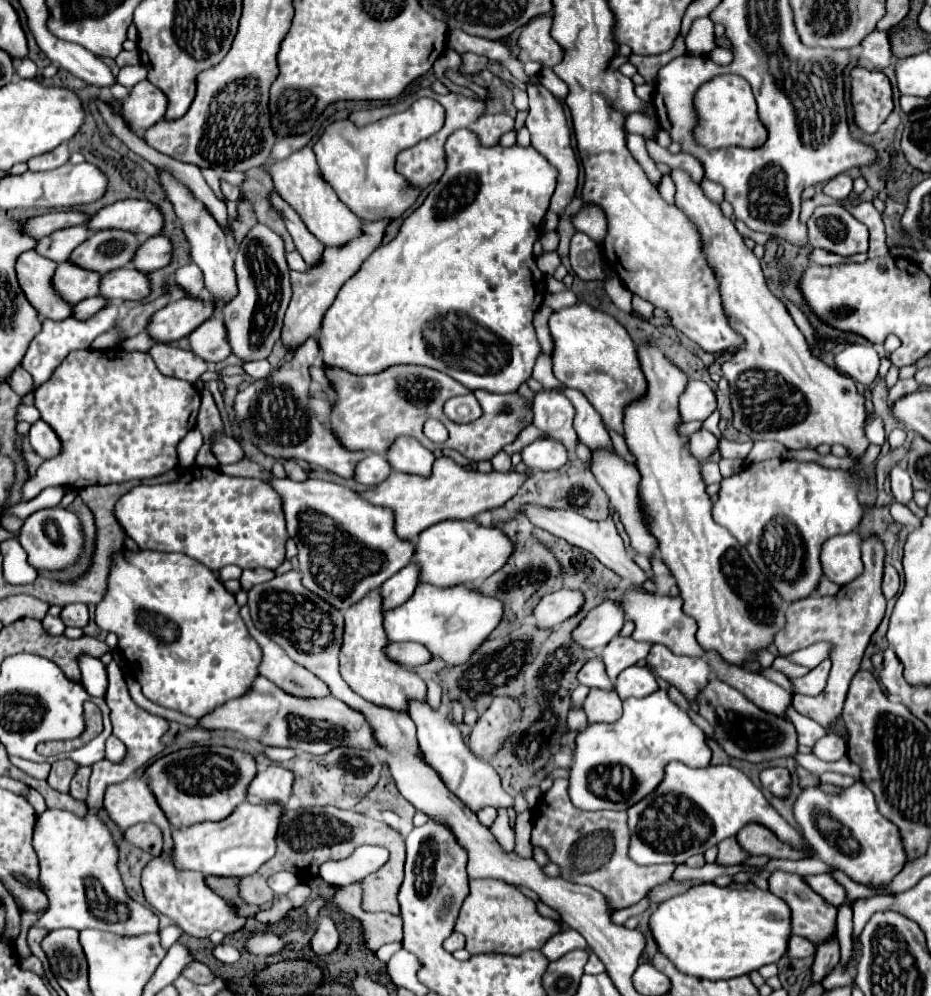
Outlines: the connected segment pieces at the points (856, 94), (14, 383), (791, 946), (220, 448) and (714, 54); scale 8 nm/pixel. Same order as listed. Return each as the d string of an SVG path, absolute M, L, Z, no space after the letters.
M854 67L850 71L850 99L854 123L866 133L876 133L894 109L890 81L874 69Z
M18 367L18 369L8 377L8 385L12 387L14 393L18 393L20 397L24 397L24 395L30 391L30 387L32 387L32 377L30 377L22 367Z
M792 935L790 937L790 941L788 941L788 951L786 951L786 955L788 957L794 957L794 959L802 959L802 957L810 957L810 955L814 955L814 945L808 941L808 939L804 939L804 937L798 937L798 935Z
M218 435L212 443L212 451L214 451L216 459L220 461L220 465L232 465L246 457L240 443L228 435Z
M716 46L709 54L709 57L716 64L728 65L733 59L733 54L729 49Z

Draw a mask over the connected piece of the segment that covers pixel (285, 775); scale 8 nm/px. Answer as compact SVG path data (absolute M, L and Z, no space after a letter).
M270 765L266 771L258 773L254 781L248 787L246 799L250 803L280 803L286 805L292 793L292 781L294 775L292 771L280 767L280 765Z

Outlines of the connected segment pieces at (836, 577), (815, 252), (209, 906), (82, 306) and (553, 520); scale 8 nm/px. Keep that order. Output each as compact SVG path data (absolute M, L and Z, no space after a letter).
M858 531L828 539L822 547L822 557L820 557L824 575L838 585L844 585L856 579L856 575L864 571L864 565L860 559L862 555L860 545L862 545L862 537Z
M812 249L812 253L808 255L810 263L816 263L816 265L836 265L836 263L846 263L846 259L834 255L834 253L828 253L824 249Z
M154 857L142 871L142 889L144 899L150 903L152 909L172 919L174 925L178 925L184 933L200 939L208 939L212 931L222 933L234 933L244 925L244 917L238 917L230 905L224 903L216 893L210 891L210 887L204 883L204 875L194 871L176 871L172 867L170 857Z
M98 295L98 297L88 297L84 301L80 301L78 305L72 307L72 317L74 319L88 319L92 317L96 311L100 311L104 307L104 299Z
M526 505L522 509L522 513L532 521L532 525L540 527L540 529L546 529L550 531L552 535L556 537L562 537L566 539L570 545L576 545L576 547L582 547L586 551L590 551L600 563L604 563L606 567L610 567L614 573L618 573L620 577L628 579L632 585L640 585L646 581L646 575L644 571L630 559L630 555L626 553L624 545L622 545L622 539L620 535L616 533L616 527L612 520L614 509L610 508L609 518L604 521L592 521L592 519L586 519L582 515L578 515L576 511L568 511L568 509L544 509L544 507L536 507L536 505Z

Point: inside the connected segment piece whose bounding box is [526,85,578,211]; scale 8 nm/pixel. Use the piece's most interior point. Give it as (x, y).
(550, 135)

